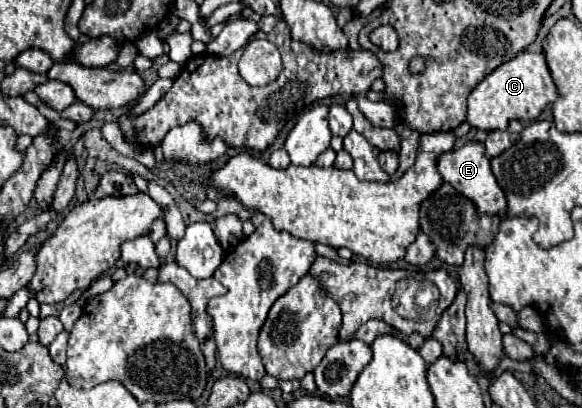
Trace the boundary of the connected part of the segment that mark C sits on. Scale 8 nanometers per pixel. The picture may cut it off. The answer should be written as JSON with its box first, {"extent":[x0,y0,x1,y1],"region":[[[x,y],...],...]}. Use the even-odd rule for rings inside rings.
{"extent":[466,52,558,130],"region":[[[520,52],[510,62],[498,66],[488,74],[468,96],[466,122],[478,130],[506,130],[510,120],[536,120],[540,112],[552,104],[558,96],[552,74],[548,70],[544,54]]]}

